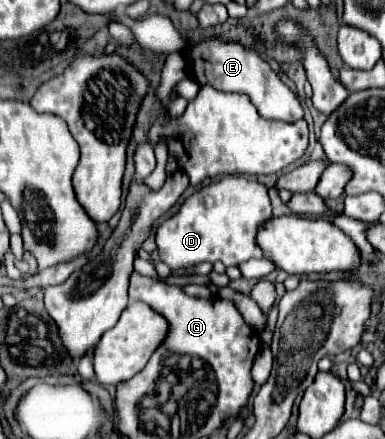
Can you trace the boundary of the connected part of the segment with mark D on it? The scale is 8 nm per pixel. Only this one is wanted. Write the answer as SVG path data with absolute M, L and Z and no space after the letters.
M226 176L198 192L194 192L174 214L170 220L166 220L158 232L156 232L156 244L160 252L160 260L166 262L172 270L186 268L200 262L214 264L216 260L222 260L226 266L238 266L250 258L262 258L264 252L260 246L256 246L256 234L262 226L262 222L268 222L272 218L272 204L268 198L268 188L256 180L248 180L244 176Z

